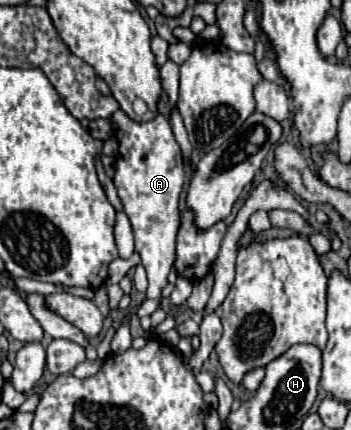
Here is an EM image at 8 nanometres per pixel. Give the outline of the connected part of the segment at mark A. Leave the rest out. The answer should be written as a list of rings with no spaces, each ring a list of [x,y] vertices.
[[[116,111],[112,117],[112,133],[114,139],[118,141],[118,151],[116,151],[116,175],[114,175],[114,185],[118,189],[118,197],[124,203],[124,213],[128,215],[132,229],[134,229],[134,239],[136,239],[136,251],[142,257],[142,265],[148,273],[148,291],[146,291],[146,301],[140,305],[140,309],[136,311],[138,317],[144,315],[152,315],[158,309],[160,303],[160,291],[162,287],[168,283],[168,273],[176,261],[176,235],[178,235],[178,227],[180,227],[180,193],[184,187],[184,165],[182,165],[182,155],[180,155],[180,147],[172,135],[172,129],[168,125],[168,119],[158,113],[152,121],[146,123],[136,123],[132,119],[128,119],[128,115],[124,115],[124,111]]]

